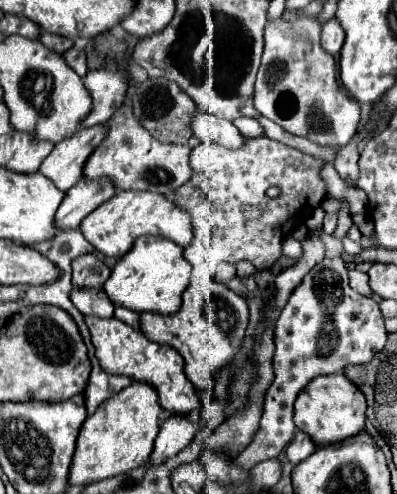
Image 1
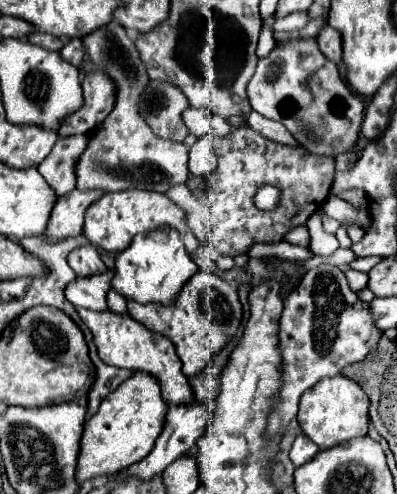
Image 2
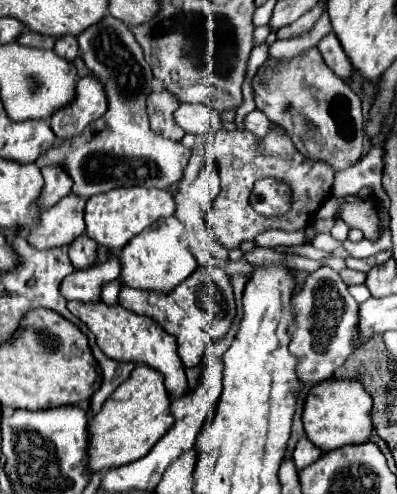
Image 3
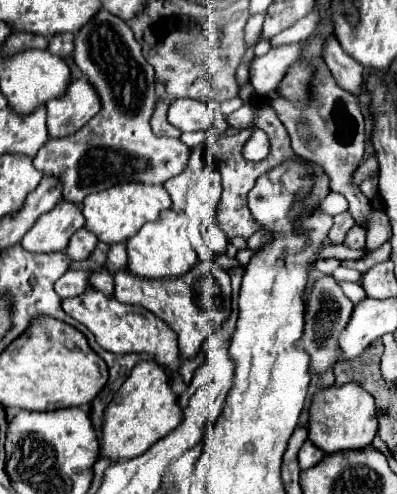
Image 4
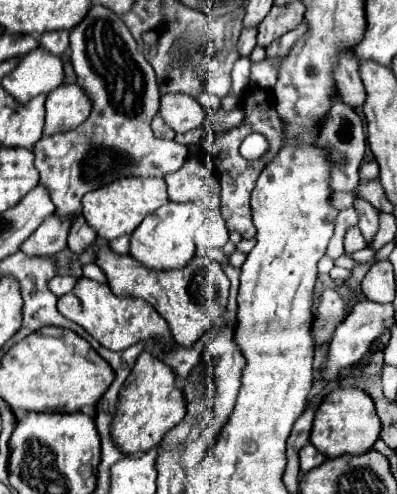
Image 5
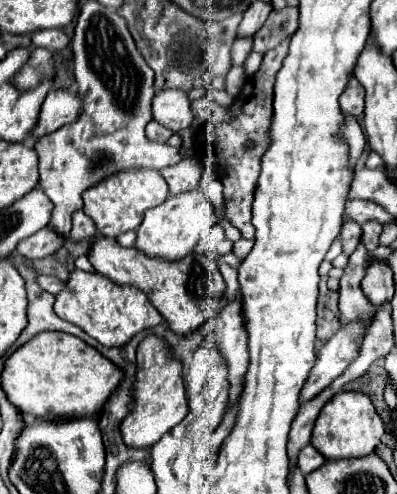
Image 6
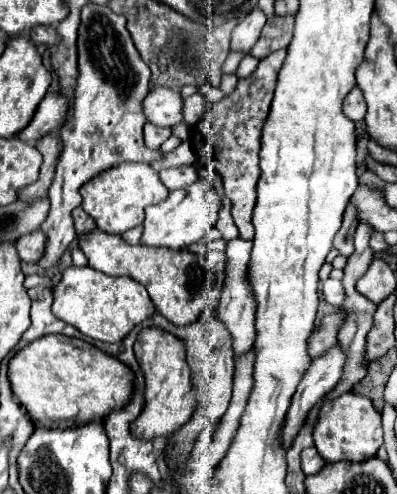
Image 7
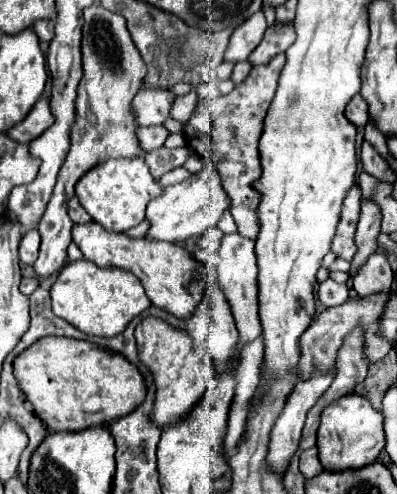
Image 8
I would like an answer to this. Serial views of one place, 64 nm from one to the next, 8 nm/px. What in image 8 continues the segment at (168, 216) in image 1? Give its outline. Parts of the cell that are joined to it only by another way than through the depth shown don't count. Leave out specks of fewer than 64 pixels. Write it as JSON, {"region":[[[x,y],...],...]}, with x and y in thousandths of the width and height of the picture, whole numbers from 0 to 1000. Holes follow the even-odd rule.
{"region":[[[363,320],[267,324],[191,372],[191,397],[207,421],[272,470],[317,470],[322,462],[348,457],[363,445],[373,409],[388,405],[388,397],[403,397],[403,389],[413,389],[413,381],[383,360]]]}

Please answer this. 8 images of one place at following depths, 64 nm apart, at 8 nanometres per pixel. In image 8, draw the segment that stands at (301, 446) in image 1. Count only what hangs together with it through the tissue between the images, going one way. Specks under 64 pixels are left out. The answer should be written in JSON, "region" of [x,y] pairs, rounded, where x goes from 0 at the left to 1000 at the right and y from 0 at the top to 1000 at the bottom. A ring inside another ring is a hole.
{"region":[[[776,907],[756,919],[756,955],[771,964],[771,968],[791,968],[796,960],[806,960],[816,951],[816,943],[806,939],[806,927],[801,927],[801,911],[796,907]]]}

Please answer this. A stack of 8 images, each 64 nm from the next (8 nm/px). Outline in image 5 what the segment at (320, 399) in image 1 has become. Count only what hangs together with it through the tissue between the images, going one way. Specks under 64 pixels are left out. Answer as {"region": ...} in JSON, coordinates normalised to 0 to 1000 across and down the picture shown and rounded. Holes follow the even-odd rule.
{"region":[[[851,785],[836,789],[796,826],[781,895],[826,927],[861,919],[912,919],[927,915],[957,874],[957,846],[942,830],[942,814],[927,798],[902,785]]]}

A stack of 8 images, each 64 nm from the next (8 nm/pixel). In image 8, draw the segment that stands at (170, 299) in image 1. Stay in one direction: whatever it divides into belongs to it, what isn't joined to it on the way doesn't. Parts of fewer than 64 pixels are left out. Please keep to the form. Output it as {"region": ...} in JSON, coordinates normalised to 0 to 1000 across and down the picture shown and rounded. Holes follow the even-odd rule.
{"region":[[[519,336],[509,348],[484,352],[474,364],[413,381],[413,393],[388,401],[368,421],[368,445],[378,462],[368,482],[408,490],[463,490],[474,482],[504,482],[529,457],[544,457],[559,429],[579,417],[579,405],[559,381],[559,364],[539,336]]]}

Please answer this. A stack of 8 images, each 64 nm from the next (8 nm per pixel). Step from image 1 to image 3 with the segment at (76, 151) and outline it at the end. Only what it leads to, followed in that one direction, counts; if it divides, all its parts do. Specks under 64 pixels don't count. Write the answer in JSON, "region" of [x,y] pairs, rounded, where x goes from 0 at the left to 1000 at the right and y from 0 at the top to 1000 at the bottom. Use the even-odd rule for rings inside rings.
{"region":[[[121,332],[121,340],[106,340],[106,356],[111,356],[111,389],[96,413],[106,417],[106,425],[121,425],[151,401],[181,389],[181,364],[171,364],[171,348],[161,348],[151,332]]]}

